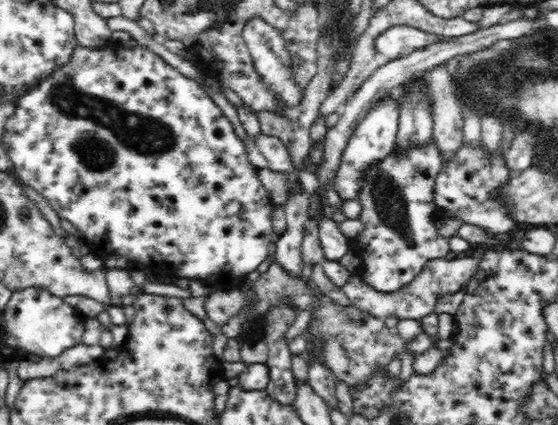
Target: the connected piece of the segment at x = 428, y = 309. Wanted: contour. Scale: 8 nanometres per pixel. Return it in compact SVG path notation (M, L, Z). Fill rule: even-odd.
M479 258L433 259L429 261L413 281L393 293L377 291L369 285L360 274L350 274L346 284L342 287L350 303L377 319L386 320L389 317L399 319L421 320L423 317L435 312L436 303L443 296L457 293L473 279L479 271Z

